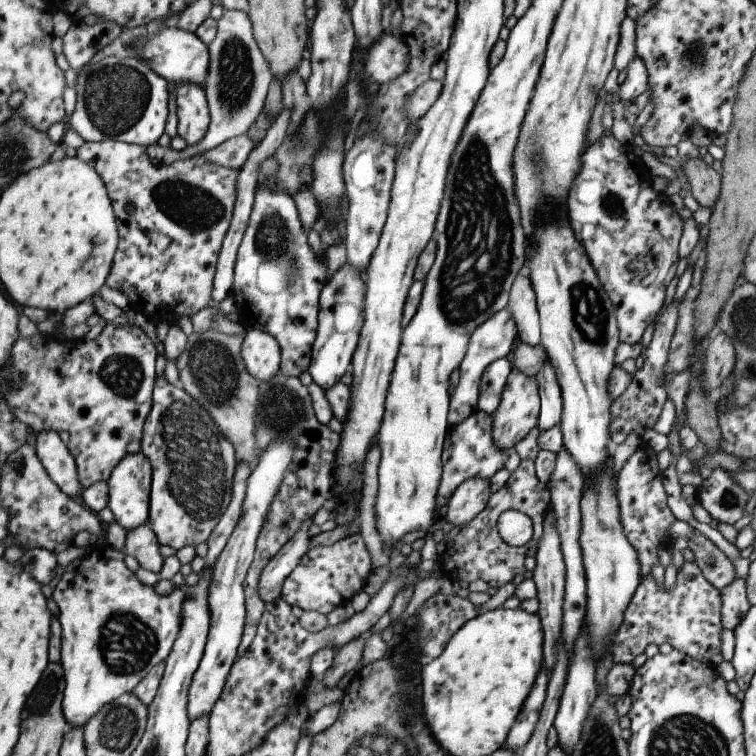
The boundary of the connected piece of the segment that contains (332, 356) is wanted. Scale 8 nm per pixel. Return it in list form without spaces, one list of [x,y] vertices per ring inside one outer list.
[[[349,263],[341,265],[321,287],[318,296],[316,335],[310,350],[308,373],[319,388],[333,386],[350,366],[363,322],[365,274],[361,276]]]

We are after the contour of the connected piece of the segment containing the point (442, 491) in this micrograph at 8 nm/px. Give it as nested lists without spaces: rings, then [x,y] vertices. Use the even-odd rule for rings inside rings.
[[[476,410],[458,425],[448,427],[440,454],[442,471],[436,490],[436,505],[432,508],[437,513],[436,517],[441,516],[451,493],[464,480],[470,478],[489,479],[496,470],[503,467],[507,453],[498,449],[492,442],[490,422],[491,415]]]

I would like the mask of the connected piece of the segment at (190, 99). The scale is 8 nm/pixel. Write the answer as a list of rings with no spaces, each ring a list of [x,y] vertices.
[[[191,83],[175,86],[177,136],[185,140],[185,144],[197,144],[205,134],[210,121],[204,89]]]

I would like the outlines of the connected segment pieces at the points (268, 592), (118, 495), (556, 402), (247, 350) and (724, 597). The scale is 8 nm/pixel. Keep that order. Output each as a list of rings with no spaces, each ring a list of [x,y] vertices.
[[[312,518],[309,521],[302,522],[302,525],[295,531],[295,534],[274,554],[270,561],[260,570],[258,576],[258,587],[256,588],[257,596],[263,604],[267,604],[277,600],[280,597],[281,585],[284,578],[295,568],[303,553],[308,549],[307,527],[312,523]]]
[[[139,450],[136,453],[125,455],[112,468],[108,486],[107,508],[111,510],[114,520],[124,530],[129,530],[147,522],[148,520],[148,496],[150,489],[150,464],[147,457]]]
[[[545,361],[541,365],[534,379],[538,388],[537,392],[540,400],[540,409],[536,426],[539,430],[545,430],[551,428],[560,421],[562,413],[560,388],[557,384],[554,370],[548,361]]]
[[[245,330],[240,346],[245,370],[258,381],[267,381],[278,371],[280,350],[277,341],[265,331]]]
[[[735,577],[719,592],[721,597],[720,623],[723,629],[733,630],[750,607],[746,597],[744,579]]]

